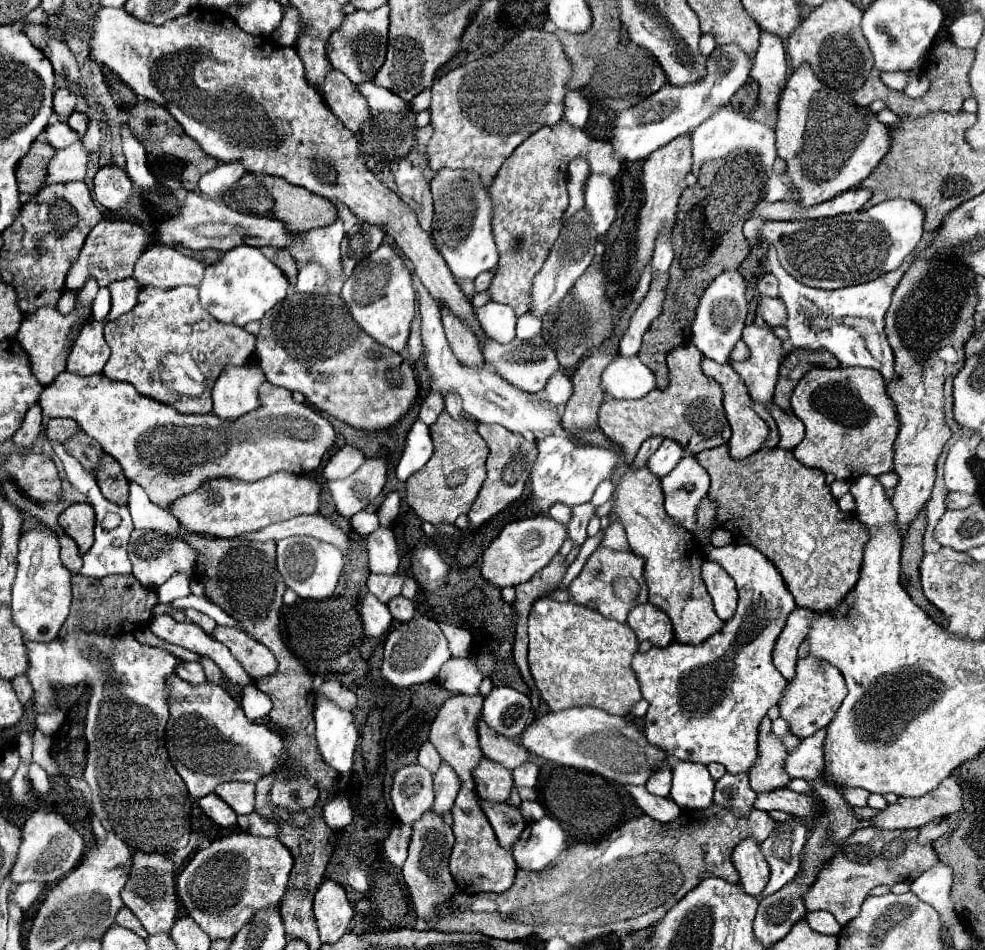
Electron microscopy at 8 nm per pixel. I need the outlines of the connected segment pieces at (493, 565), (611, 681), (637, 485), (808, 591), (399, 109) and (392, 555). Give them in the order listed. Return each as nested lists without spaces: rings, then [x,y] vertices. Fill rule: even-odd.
[[[529,517],[529,519],[517,519],[509,521],[499,537],[485,549],[483,553],[483,567],[481,575],[497,585],[497,587],[517,587],[525,581],[529,581],[537,571],[541,571],[551,557],[561,549],[563,541],[567,539],[567,527],[553,521],[551,517]]]
[[[539,597],[529,613],[529,669],[541,697],[547,701],[551,711],[563,711],[569,707],[593,705],[611,715],[627,715],[631,707],[641,701],[637,679],[633,677],[631,659],[637,653],[639,643],[627,623],[619,623],[603,617],[579,603],[559,603],[551,597]]]
[[[627,467],[621,481],[615,483],[613,513],[617,513],[621,525],[625,527],[631,551],[645,559],[643,575],[649,587],[649,603],[669,615],[675,641],[699,645],[719,633],[725,623],[715,615],[713,601],[701,577],[705,551],[691,531],[677,525],[677,521],[665,513],[661,483],[647,467]]]
[[[721,445],[697,453],[695,459],[711,477],[709,497],[717,503],[717,527],[731,531],[735,543],[749,543],[759,549],[779,569],[799,607],[809,607],[815,613],[835,609],[859,579],[867,529],[857,521],[855,513],[843,513],[839,509],[837,499],[825,483],[825,473],[801,465],[789,449],[781,447],[761,449],[751,457],[737,461],[729,457],[727,445]]]
[[[373,81],[369,83],[363,83],[357,87],[361,91],[361,95],[367,99],[369,107],[377,113],[383,113],[383,111],[389,111],[389,113],[395,113],[395,115],[407,115],[409,113],[409,105],[397,97],[393,91],[385,89],[385,87],[379,87],[375,85]]]
[[[379,527],[367,535],[367,551],[369,551],[369,571],[371,573],[397,573],[399,553],[395,535],[387,527]]]

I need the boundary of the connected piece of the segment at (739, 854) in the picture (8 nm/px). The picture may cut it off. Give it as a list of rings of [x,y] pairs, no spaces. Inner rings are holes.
[[[753,837],[739,841],[731,853],[731,861],[741,877],[741,887],[745,893],[759,897],[761,889],[769,881],[769,863],[763,857],[761,843],[757,843]]]

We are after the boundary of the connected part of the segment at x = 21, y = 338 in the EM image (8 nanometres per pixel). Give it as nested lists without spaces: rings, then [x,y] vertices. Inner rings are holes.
[[[45,307],[45,309],[39,309],[33,317],[27,317],[21,323],[21,329],[17,331],[17,341],[23,345],[25,353],[29,355],[33,373],[37,375],[37,379],[39,379],[41,385],[49,385],[59,373],[65,371],[67,335],[69,335],[71,327],[77,323],[79,315],[81,315],[79,313],[79,307],[73,313],[69,313],[69,315],[61,315],[57,309]]]

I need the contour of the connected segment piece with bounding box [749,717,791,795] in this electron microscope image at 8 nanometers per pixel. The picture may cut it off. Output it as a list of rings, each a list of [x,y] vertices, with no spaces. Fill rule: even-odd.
[[[763,717],[759,725],[759,757],[749,771],[751,789],[759,793],[783,789],[791,783],[785,771],[785,759],[789,751],[785,749],[783,741],[771,731],[771,721]]]

